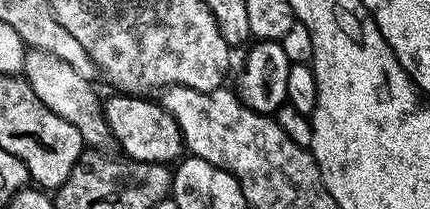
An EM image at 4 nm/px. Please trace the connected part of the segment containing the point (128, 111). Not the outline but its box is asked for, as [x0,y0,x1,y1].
[104,92,184,164]

